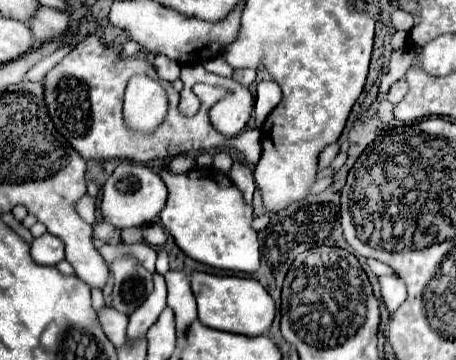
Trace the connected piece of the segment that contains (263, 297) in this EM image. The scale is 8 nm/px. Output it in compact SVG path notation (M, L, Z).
M194 273L192 291L198 303L198 319L206 327L236 333L236 335L246 335L246 337L264 335L272 327L276 313L274 301L268 295L268 291L254 279Z

